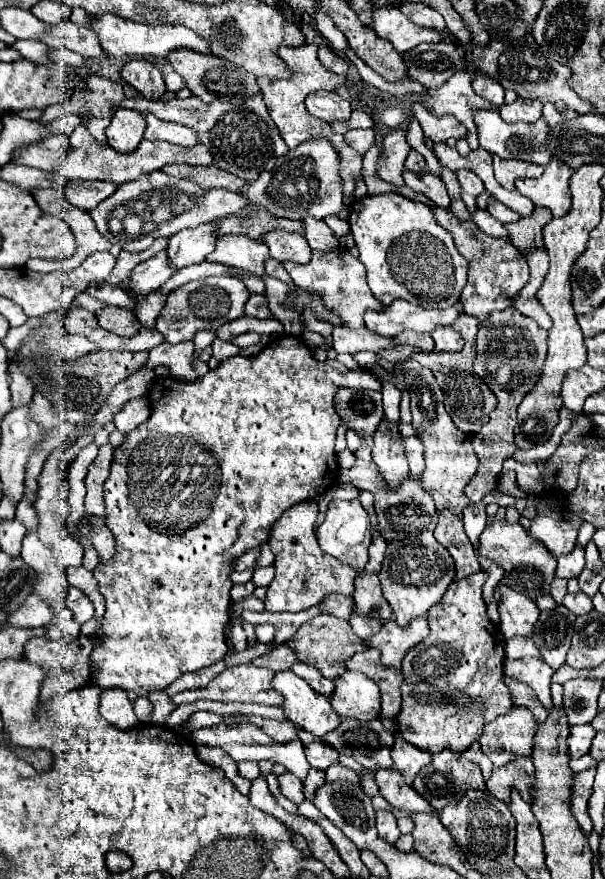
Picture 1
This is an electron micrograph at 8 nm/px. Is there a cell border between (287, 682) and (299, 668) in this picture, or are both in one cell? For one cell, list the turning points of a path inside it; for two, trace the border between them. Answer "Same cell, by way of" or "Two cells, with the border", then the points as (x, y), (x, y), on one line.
Two cells, with the border (291, 670), (298, 677), (304, 679), (316, 693), (329, 697)

